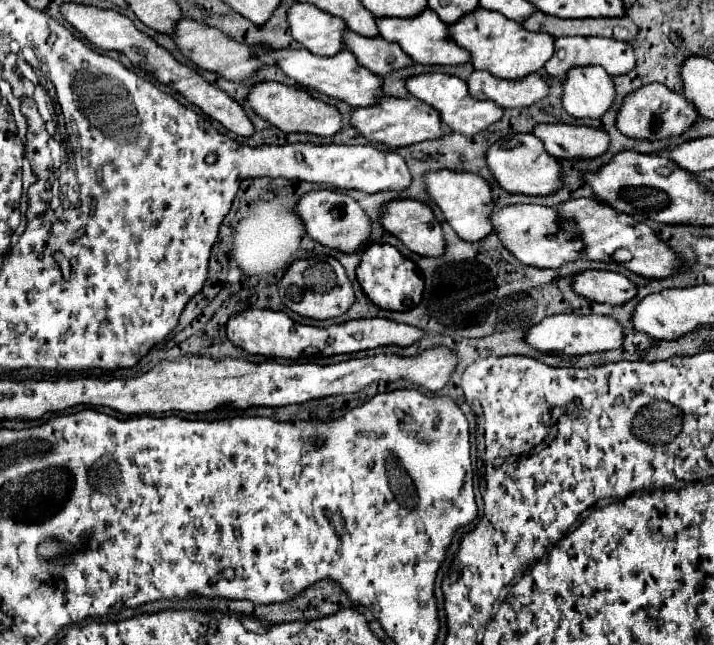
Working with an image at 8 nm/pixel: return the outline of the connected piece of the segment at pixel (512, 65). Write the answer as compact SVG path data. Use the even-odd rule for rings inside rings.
M476 8L474 12L462 16L456 24L448 24L448 36L454 44L470 52L474 70L486 70L492 76L506 80L522 78L530 72L540 72L546 60L554 54L554 38L548 34L528 32L518 22L484 8Z

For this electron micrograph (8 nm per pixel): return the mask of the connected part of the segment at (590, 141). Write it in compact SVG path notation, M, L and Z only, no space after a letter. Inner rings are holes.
M538 124L532 134L542 140L554 158L592 158L608 148L608 134L598 128L574 124Z

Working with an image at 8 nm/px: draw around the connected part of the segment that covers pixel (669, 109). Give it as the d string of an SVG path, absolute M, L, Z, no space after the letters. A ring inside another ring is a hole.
M652 82L638 88L638 92L630 92L622 100L622 106L616 116L616 128L630 138L660 140L660 138L670 138L686 132L696 118L698 114L694 112L694 108L690 108L690 104L686 104L686 98L682 94L674 94L666 86Z

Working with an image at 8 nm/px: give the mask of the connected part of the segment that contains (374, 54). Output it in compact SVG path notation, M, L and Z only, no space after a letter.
M346 30L342 38L344 38L346 50L350 50L356 56L358 64L368 68L376 76L382 76L386 72L412 64L412 60L402 52L402 48L398 48L398 44L386 42L380 36L366 38Z

